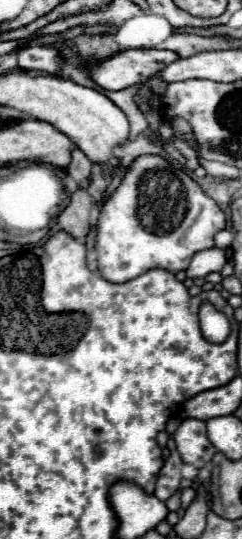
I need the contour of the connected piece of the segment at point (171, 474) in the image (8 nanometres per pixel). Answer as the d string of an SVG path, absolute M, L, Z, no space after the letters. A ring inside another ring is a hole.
M170 446L170 450L172 450L172 454L170 454L170 458L166 460L164 468L160 470L160 476L158 476L158 482L156 482L156 490L154 490L156 498L160 498L160 500L164 500L164 502L178 490L180 480L182 480L180 470L182 470L182 464L184 464L184 462L180 460L176 448Z

